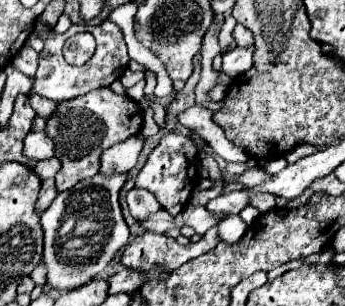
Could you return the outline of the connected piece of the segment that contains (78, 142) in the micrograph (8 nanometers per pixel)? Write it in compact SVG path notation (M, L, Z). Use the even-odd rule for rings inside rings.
M111 89L91 91L79 99L57 105L57 113L47 121L47 135L55 143L55 157L61 159L63 167L55 177L57 191L67 191L83 179L93 177L99 171L99 155L103 149L121 143L141 131L143 107L129 97L121 97Z

